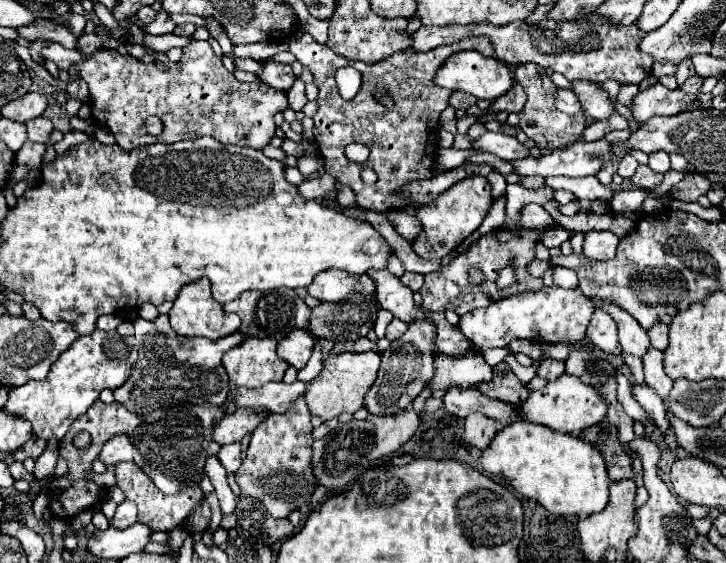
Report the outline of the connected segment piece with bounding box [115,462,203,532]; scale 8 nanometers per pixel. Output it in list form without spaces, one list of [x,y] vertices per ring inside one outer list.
[[[121,462],[115,468],[115,476],[117,476],[117,484],[119,488],[125,492],[125,498],[135,502],[139,508],[139,522],[145,522],[147,526],[153,526],[153,530],[161,530],[161,532],[171,532],[175,526],[183,524],[187,520],[187,516],[191,514],[191,508],[203,498],[203,492],[199,486],[189,486],[183,488],[179,494],[175,496],[165,496],[161,490],[155,488],[155,484],[149,480],[149,476],[137,468],[133,462]]]

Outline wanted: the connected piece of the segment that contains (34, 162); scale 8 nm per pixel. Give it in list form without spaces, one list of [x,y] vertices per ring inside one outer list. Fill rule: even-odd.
[[[27,140],[23,144],[23,148],[17,152],[17,164],[27,164],[29,168],[39,168],[43,152],[45,152],[45,144],[37,144],[37,142]]]

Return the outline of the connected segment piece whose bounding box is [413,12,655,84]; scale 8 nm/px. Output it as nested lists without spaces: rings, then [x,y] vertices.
[[[591,12],[577,14],[575,20],[553,20],[545,18],[537,24],[527,24],[523,20],[509,22],[505,26],[493,26],[489,22],[477,24],[451,24],[451,26],[421,26],[413,34],[413,48],[419,52],[427,52],[431,48],[453,44],[471,36],[487,36],[495,48],[495,56],[499,56],[505,64],[525,64],[533,62],[543,68],[551,68],[553,72],[563,74],[567,80],[589,80],[601,82],[607,78],[617,80],[619,84],[641,84],[653,66],[653,56],[643,54],[639,50],[641,38],[645,32],[637,24],[621,26],[611,24],[609,18]]]

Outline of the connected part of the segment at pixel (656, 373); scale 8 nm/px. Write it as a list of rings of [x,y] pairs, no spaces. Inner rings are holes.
[[[651,348],[649,354],[643,358],[643,372],[645,372],[645,382],[663,398],[669,398],[669,390],[673,388],[673,380],[665,374],[663,370],[663,352]]]

